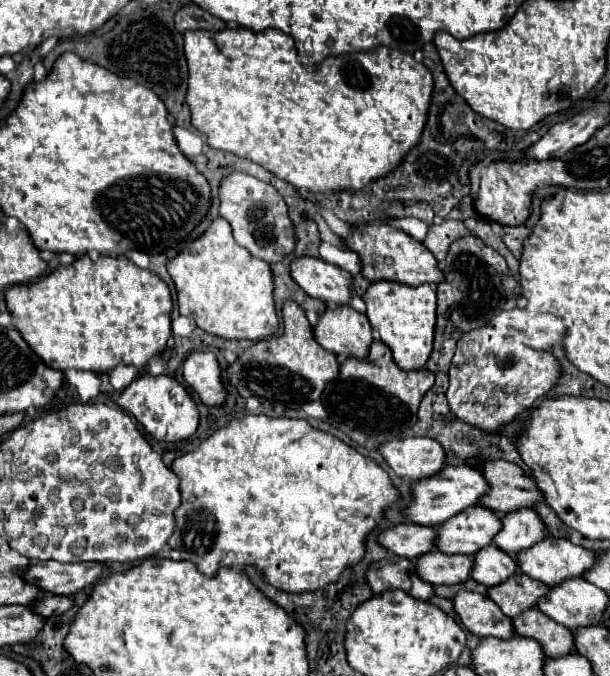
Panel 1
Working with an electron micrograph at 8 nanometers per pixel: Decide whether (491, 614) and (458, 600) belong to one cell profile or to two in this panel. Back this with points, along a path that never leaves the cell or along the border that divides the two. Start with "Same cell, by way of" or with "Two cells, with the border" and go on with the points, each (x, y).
Same cell, by way of (463, 605)

